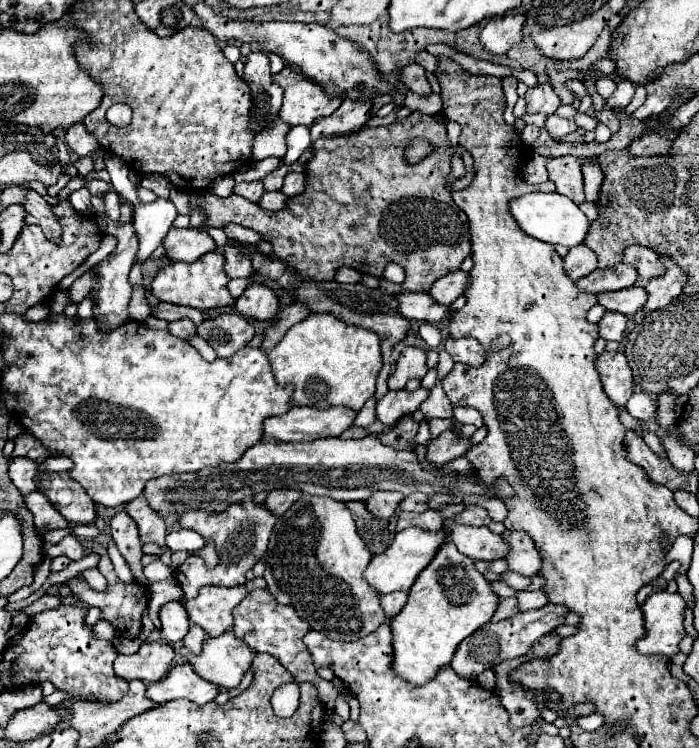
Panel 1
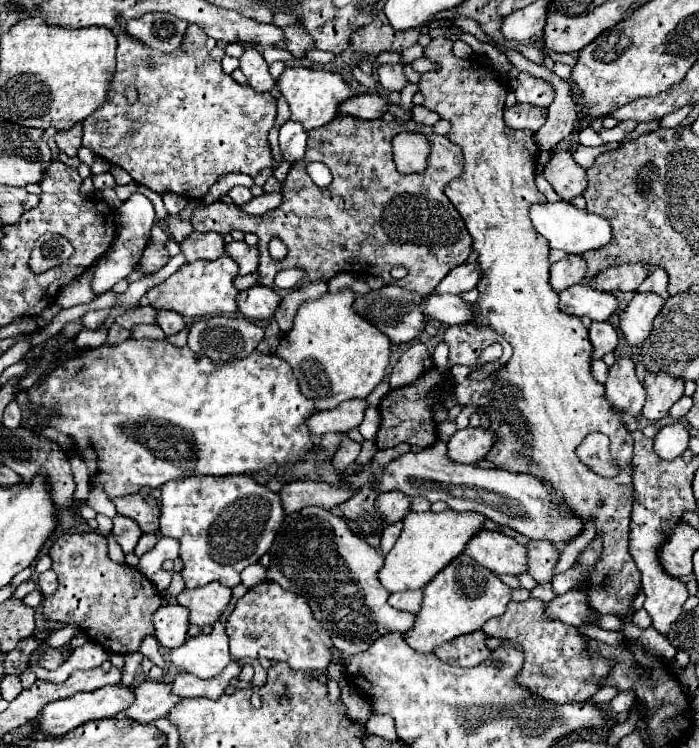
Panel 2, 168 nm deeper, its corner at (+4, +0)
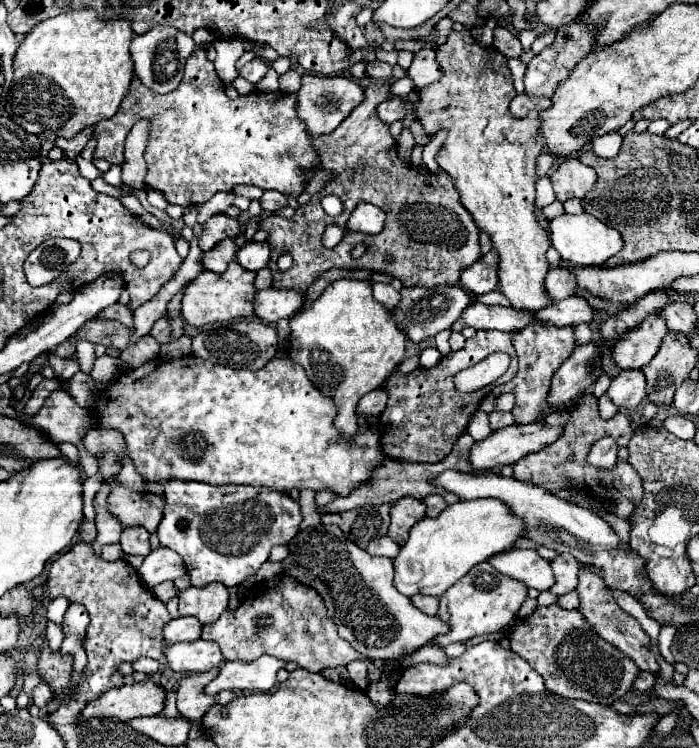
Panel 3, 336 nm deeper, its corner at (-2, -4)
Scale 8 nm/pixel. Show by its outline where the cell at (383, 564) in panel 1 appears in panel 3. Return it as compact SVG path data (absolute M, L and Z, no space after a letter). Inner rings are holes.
M481 498L447 506L437 518L419 520L407 544L401 548L395 564L395 588L405 596L429 594L441 596L449 586L463 578L475 564L489 560L495 554L515 548L519 538L525 538L525 522L497 498Z

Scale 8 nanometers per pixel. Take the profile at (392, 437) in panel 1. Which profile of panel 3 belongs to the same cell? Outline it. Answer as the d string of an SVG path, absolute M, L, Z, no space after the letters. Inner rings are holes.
M479 330L473 338L465 340L465 346L457 352L451 352L449 356L441 358L439 364L433 368L417 368L407 375L399 375L397 384L391 384L389 390L389 404L385 412L379 416L379 428L383 432L383 452L389 458L409 460L409 462L439 462L443 460L451 448L455 446L455 440L465 432L473 412L479 408L479 402L499 384L505 384L513 378L517 372L517 354L511 342L511 334L497 332L497 330ZM493 352L505 352L511 358L509 370L493 384L473 392L473 394L461 394L457 392L453 384L453 376L459 370L465 370L481 360L485 360Z

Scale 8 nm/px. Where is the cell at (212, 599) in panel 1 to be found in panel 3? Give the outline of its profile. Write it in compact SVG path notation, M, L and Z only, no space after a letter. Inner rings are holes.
M207 584L205 588L189 586L179 594L179 614L195 616L201 624L215 622L227 610L229 592L223 584Z

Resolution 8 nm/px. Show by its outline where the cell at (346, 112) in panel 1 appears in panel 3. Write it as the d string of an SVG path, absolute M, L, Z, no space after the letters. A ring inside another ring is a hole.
M389 98L383 104L379 104L379 108L377 108L377 116L385 124L393 124L397 120L403 120L405 114L407 114L407 104L403 98Z

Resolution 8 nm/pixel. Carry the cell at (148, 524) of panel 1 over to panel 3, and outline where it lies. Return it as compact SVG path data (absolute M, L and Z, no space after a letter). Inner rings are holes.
M115 488L107 498L109 514L113 514L123 528L145 526L149 532L157 530L157 524L163 516L164 505L161 495L139 494L127 488Z

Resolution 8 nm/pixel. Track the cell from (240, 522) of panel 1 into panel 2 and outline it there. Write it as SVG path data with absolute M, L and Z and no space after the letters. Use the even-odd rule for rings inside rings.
M193 476L161 486L161 534L181 542L185 588L209 582L235 588L241 572L271 548L283 516L279 496L249 476Z

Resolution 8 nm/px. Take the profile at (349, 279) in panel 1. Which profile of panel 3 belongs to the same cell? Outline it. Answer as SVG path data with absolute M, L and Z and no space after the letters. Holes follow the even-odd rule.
M373 284L373 294L375 294L375 300L385 304L387 308L397 308L399 306L401 294L391 284Z

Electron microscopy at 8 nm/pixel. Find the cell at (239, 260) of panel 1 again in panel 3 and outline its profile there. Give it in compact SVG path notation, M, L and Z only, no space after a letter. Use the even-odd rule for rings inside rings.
M247 242L243 248L237 252L237 262L251 272L257 272L269 264L271 258L271 248L267 242Z

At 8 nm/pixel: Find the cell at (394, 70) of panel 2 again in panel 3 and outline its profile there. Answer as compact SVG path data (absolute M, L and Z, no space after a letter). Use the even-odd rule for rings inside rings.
M375 60L375 62L367 62L365 72L367 72L367 76L385 82L385 80L391 76L391 66L389 66L387 62L379 62L379 60Z

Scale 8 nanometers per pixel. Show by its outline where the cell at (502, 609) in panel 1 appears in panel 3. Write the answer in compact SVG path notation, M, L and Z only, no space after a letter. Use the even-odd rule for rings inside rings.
M559 604L537 606L529 618L515 624L509 642L511 650L523 656L529 666L543 676L545 686L563 698L581 698L611 706L631 690L639 676L635 662L605 642L579 610L565 610Z

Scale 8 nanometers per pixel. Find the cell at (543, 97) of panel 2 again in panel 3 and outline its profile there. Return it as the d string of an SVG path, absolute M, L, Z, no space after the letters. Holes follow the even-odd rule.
M573 22L573 24L561 26L557 30L555 42L551 46L547 46L541 54L537 54L529 62L529 68L527 68L527 74L525 74L525 92L529 96L547 96L547 98L551 98L555 88L559 86L559 82L567 80L567 76L577 66L577 62L581 62L585 56L589 56L597 48L595 34L597 34L597 30L591 28L585 22Z

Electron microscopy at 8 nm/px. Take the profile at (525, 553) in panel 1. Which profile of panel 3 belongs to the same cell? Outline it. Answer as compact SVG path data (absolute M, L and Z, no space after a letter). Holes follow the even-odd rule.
M559 554L553 562L553 572L555 572L555 584L551 586L551 592L561 596L577 588L577 572L579 572L579 562L573 556Z

